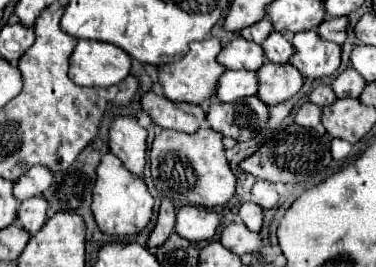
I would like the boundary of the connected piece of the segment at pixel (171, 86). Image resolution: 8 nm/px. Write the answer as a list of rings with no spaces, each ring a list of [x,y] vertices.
[[[208,37],[204,41],[190,43],[190,51],[180,61],[160,65],[158,83],[164,91],[164,97],[168,97],[170,101],[186,101],[186,103],[194,103],[194,105],[200,105],[204,99],[210,99],[216,91],[220,75],[224,73],[224,67],[216,61],[220,51],[222,51],[220,41],[216,37]]]

